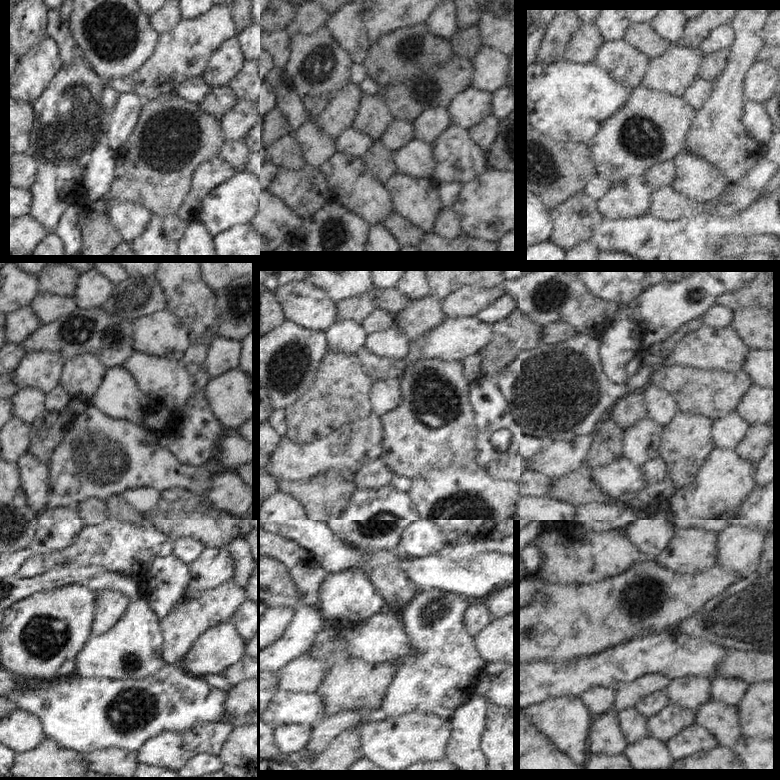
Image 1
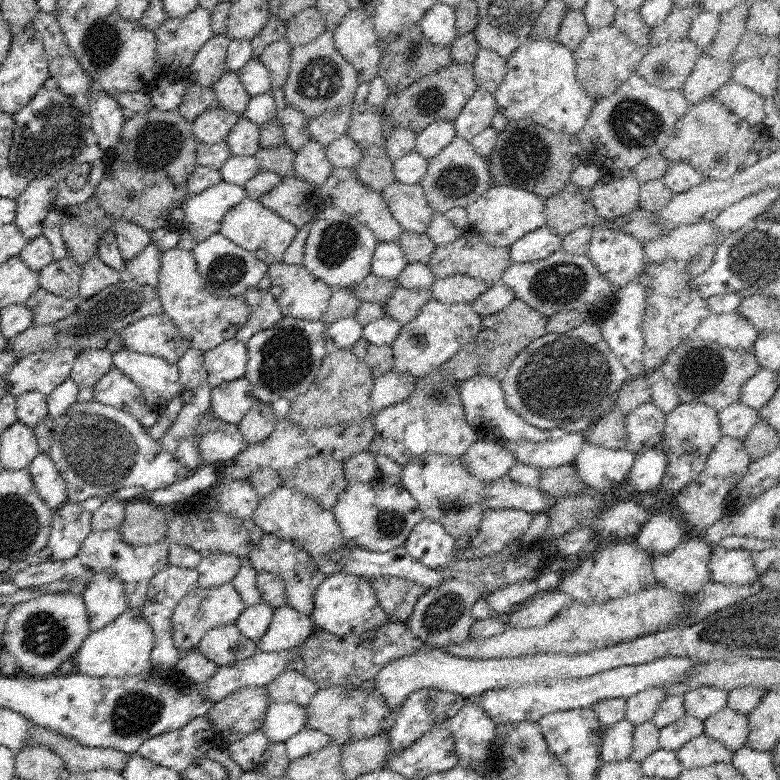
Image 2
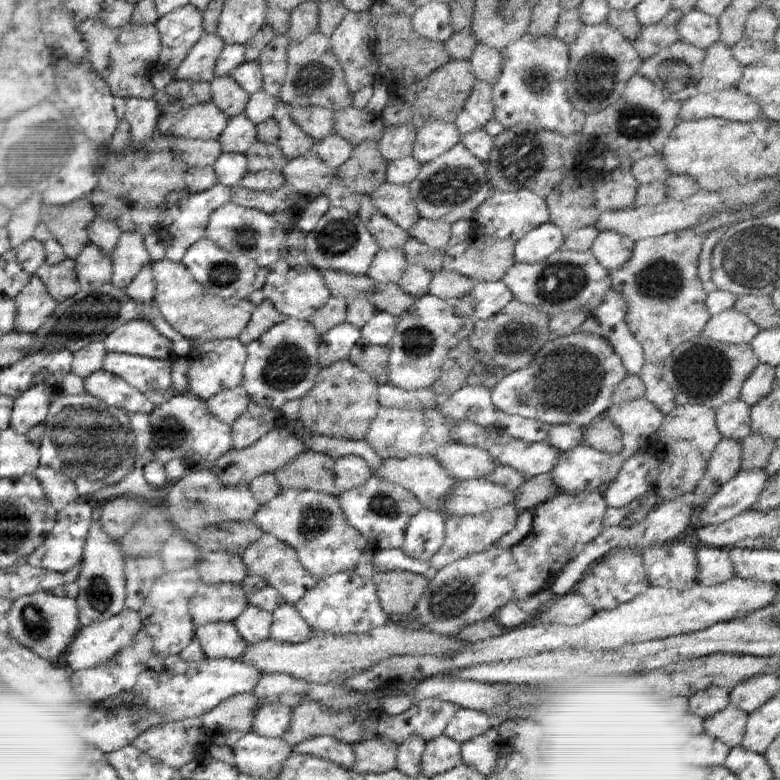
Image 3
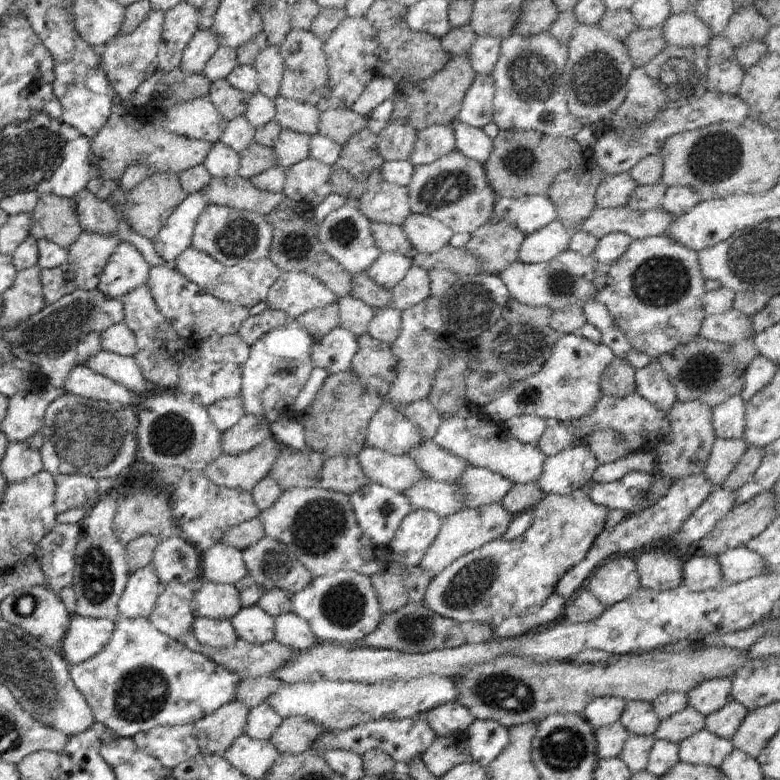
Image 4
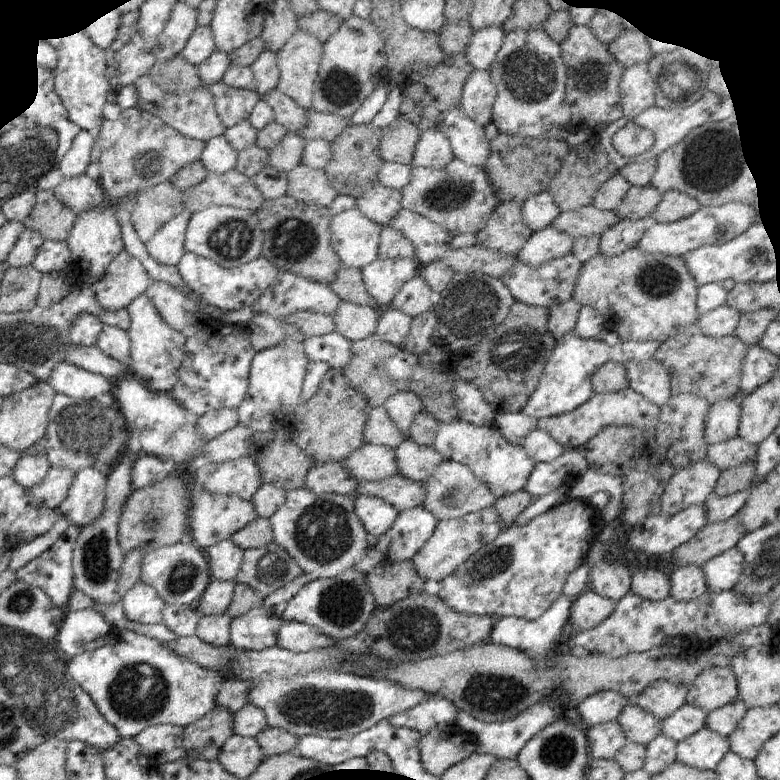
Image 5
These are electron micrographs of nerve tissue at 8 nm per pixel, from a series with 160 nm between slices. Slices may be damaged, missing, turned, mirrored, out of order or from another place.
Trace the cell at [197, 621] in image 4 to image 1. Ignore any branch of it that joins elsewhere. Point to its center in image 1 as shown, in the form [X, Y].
[220, 647]

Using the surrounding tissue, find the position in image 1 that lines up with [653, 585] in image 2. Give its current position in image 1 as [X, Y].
[645, 574]

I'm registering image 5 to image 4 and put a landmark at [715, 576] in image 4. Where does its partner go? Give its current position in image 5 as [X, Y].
[715, 576]

